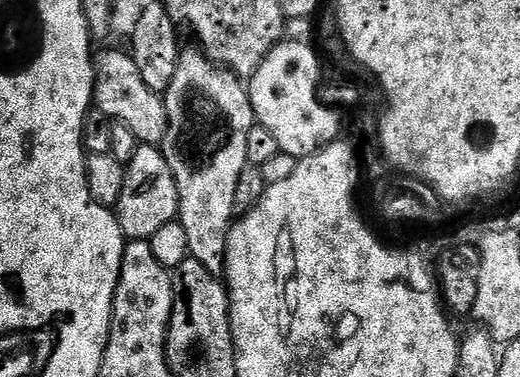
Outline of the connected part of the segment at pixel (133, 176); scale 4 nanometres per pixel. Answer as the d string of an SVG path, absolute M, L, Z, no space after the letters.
M139 144L138 150L125 162L124 187L116 206L116 216L127 240L149 240L159 229L177 218L179 193L175 177L156 145Z

